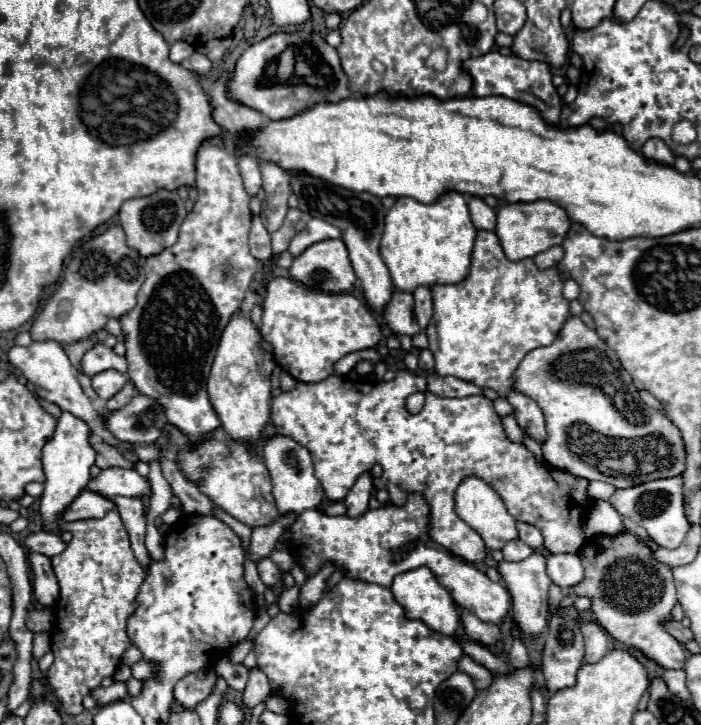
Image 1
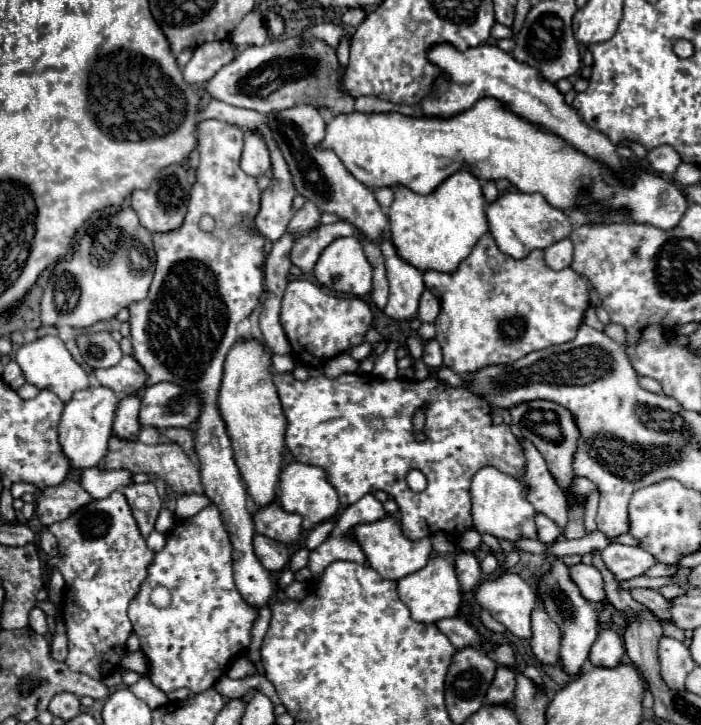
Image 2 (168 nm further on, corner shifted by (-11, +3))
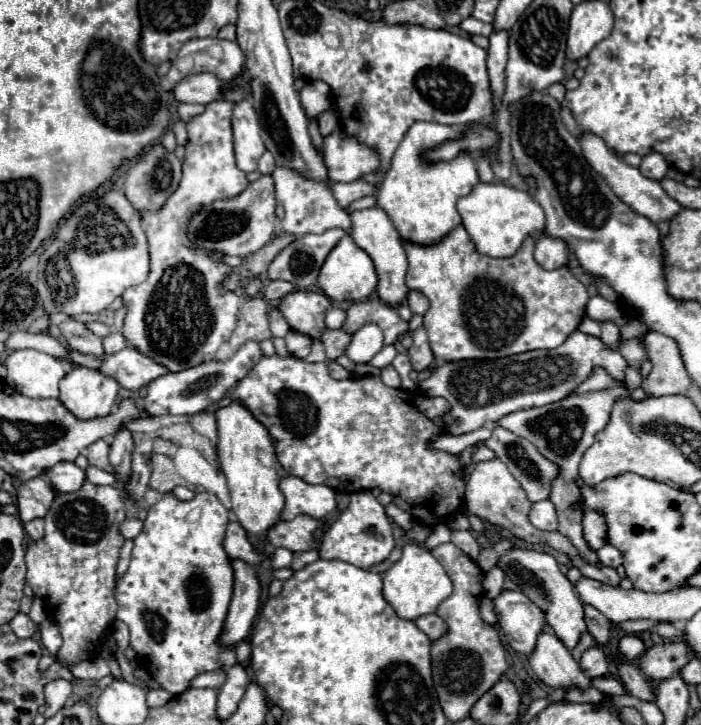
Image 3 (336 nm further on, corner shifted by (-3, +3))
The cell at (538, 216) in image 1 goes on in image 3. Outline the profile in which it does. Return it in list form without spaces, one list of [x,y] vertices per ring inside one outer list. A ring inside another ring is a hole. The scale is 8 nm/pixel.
[[[480,181],[470,195],[458,199],[456,207],[476,251],[488,257],[510,257],[522,245],[524,237],[540,235],[540,229],[544,229],[544,211],[532,201],[532,195],[506,183]]]

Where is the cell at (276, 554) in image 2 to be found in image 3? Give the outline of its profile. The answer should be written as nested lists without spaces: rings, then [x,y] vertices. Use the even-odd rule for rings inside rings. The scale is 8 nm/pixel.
[[[232,519],[226,527],[222,547],[230,559],[240,559],[240,561],[246,561],[250,565],[256,565],[264,559],[264,553],[258,553],[252,549],[252,543],[248,541],[244,529],[240,529],[240,523],[236,519]]]

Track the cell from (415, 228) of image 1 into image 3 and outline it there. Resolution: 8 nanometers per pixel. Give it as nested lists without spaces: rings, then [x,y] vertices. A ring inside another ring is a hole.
[[[414,123],[398,145],[392,157],[392,167],[378,187],[376,201],[378,207],[388,213],[404,241],[440,241],[444,233],[450,233],[460,225],[456,201],[458,197],[468,195],[472,185],[480,181],[474,157],[470,157],[470,153],[460,153],[452,161],[428,161],[424,157],[428,149],[436,149],[442,143],[460,137],[462,131],[452,125]]]

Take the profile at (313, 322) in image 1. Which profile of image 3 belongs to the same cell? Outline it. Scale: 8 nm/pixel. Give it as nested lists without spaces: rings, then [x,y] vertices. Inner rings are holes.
[[[294,291],[286,295],[278,307],[282,309],[290,329],[310,337],[320,337],[324,329],[324,311],[330,307],[330,301],[322,293]]]

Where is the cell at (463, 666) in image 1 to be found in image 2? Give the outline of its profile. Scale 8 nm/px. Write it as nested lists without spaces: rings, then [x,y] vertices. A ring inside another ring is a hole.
[[[498,667],[496,675],[494,675],[494,681],[492,681],[492,685],[488,687],[488,693],[486,693],[488,703],[494,703],[494,705],[512,703],[514,685],[516,685],[514,673],[510,669],[506,669],[506,667]]]

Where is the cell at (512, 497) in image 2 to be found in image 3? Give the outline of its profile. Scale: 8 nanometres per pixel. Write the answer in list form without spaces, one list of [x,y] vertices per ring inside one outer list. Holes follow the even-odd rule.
[[[498,457],[490,459],[490,461],[480,461],[480,463],[474,465],[474,469],[472,469],[472,473],[470,473],[470,479],[468,479],[468,483],[466,483],[466,497],[464,497],[464,499],[466,499],[468,511],[474,513],[474,515],[478,515],[480,519],[486,519],[486,521],[490,521],[490,523],[494,523],[494,525],[500,525],[500,527],[512,531],[514,537],[524,539],[526,543],[532,543],[532,545],[536,545],[536,543],[548,543],[552,549],[556,549],[556,551],[568,555],[568,559],[572,561],[572,565],[578,567],[584,577],[602,581],[602,583],[606,583],[606,585],[618,585],[620,577],[618,577],[618,573],[616,573],[612,567],[588,563],[588,561],[578,553],[578,549],[572,545],[572,541],[570,541],[568,537],[564,537],[564,535],[558,533],[558,531],[552,531],[552,533],[540,531],[540,529],[536,529],[536,527],[530,523],[528,511],[530,511],[530,505],[532,505],[532,503],[528,501],[524,489],[520,489],[520,483],[510,475],[508,467],[506,467]]]

